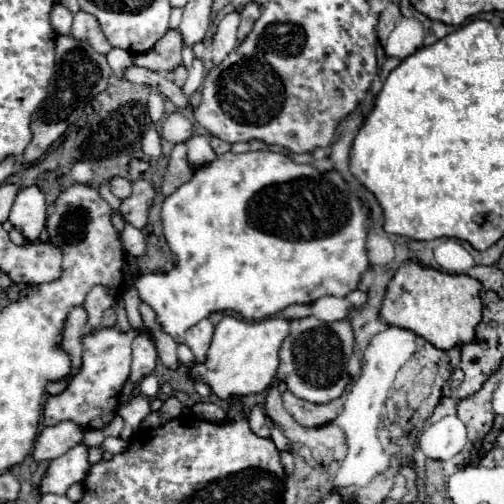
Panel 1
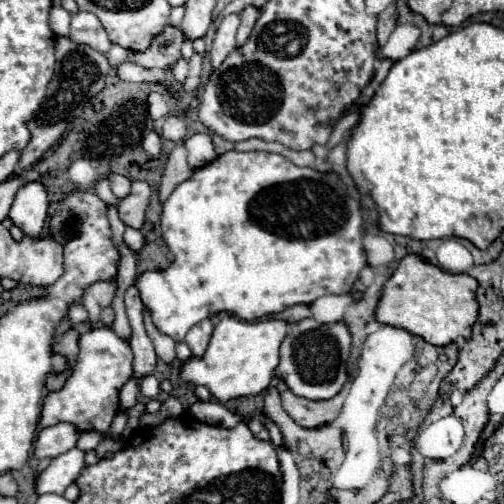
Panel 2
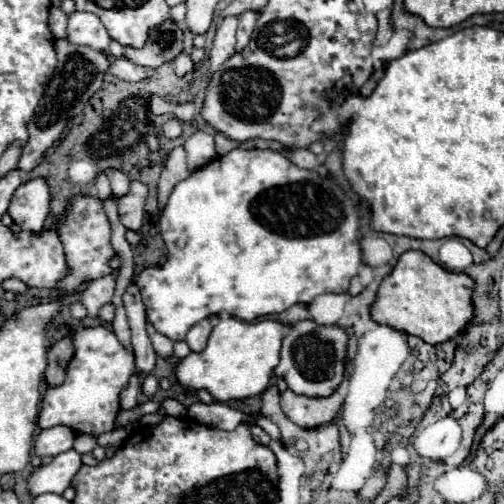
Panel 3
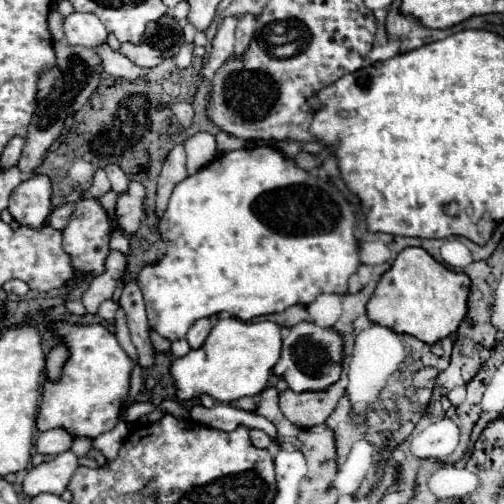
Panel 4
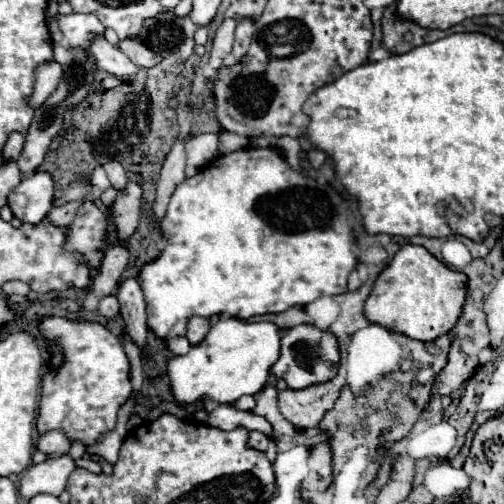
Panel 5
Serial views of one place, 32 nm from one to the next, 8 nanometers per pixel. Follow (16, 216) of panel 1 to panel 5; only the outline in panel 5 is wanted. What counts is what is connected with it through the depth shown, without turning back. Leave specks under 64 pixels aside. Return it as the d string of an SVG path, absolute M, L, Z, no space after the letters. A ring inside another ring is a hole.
M36 170L32 176L26 176L8 196L8 206L14 216L22 222L38 224L48 210L52 208L54 198L54 180L48 172Z

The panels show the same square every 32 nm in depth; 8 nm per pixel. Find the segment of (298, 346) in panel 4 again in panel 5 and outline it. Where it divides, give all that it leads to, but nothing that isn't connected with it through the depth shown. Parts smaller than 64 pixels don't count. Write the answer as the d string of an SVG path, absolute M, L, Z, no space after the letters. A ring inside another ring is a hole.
M302 324L302 326L294 326L294 328L286 330L286 334L280 340L280 358L272 364L270 372L276 378L286 380L288 388L302 390L310 384L332 380L336 376L338 358L340 358L338 342L330 332L318 330L316 326L304 326Z

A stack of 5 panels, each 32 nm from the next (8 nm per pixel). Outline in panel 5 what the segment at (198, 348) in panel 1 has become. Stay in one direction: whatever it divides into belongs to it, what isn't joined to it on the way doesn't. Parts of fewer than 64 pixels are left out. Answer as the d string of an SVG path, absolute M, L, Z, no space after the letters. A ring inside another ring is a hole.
M194 316L190 322L188 322L188 328L186 328L186 338L190 340L190 344L198 344L210 330L210 320L208 318L200 318L200 316Z

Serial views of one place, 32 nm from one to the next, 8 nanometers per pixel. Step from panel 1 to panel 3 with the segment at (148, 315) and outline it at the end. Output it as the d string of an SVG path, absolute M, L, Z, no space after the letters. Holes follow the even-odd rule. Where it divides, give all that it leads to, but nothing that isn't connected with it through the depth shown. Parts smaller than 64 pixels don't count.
M148 322L148 328L146 328L146 330L148 330L148 336L150 336L152 344L154 344L154 350L156 350L160 356L172 356L172 344L174 344L174 342L172 342L170 338L158 334L150 322Z

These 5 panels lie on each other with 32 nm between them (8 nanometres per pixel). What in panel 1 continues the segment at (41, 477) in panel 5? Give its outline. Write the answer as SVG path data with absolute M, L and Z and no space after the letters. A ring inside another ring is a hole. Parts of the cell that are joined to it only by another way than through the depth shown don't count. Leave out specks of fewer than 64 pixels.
M76 444L64 456L50 462L48 470L44 472L44 476L40 480L38 490L40 490L40 494L46 494L46 492L64 494L68 490L68 486L72 486L84 478L88 468L90 468L88 448L84 448L82 444Z

